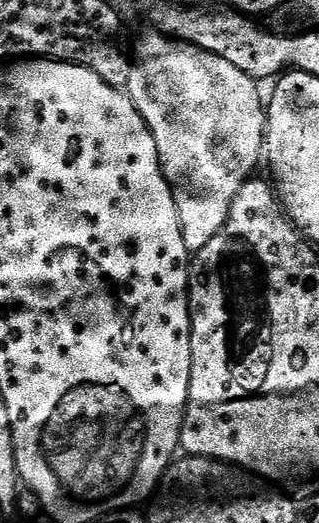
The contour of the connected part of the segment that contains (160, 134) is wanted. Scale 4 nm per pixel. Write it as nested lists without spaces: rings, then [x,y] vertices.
[[[151,30],[148,36],[141,37],[139,49],[134,49],[131,81],[125,91],[157,142],[159,165],[175,196],[188,253],[201,251],[209,238],[223,229],[233,206],[233,198],[237,198],[237,190],[241,190],[244,182],[256,175],[255,167],[259,160],[261,164],[264,159],[267,113],[264,105],[259,105],[258,87],[260,85],[255,78],[242,73],[217,54],[183,40],[172,39],[158,30]]]

